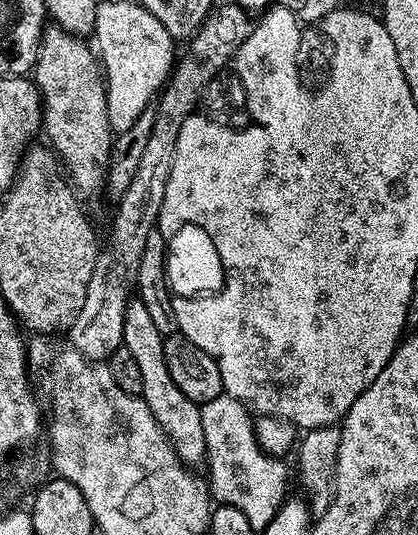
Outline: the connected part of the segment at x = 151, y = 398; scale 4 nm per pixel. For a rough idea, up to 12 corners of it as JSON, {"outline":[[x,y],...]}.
{"outline":[[127,299],[122,343],[141,398],[183,464],[207,459],[201,410],[182,393],[164,333]]}

